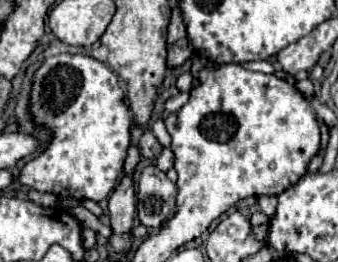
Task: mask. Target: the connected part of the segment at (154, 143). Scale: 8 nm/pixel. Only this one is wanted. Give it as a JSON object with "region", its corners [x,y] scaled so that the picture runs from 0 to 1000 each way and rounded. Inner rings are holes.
{"region":[[[426,496],[408,557],[414,557],[414,580],[426,603],[456,603],[456,595],[467,603],[479,580],[479,550],[462,534],[462,519],[444,496]],[[456,565],[462,565],[462,588],[456,588]]]}

